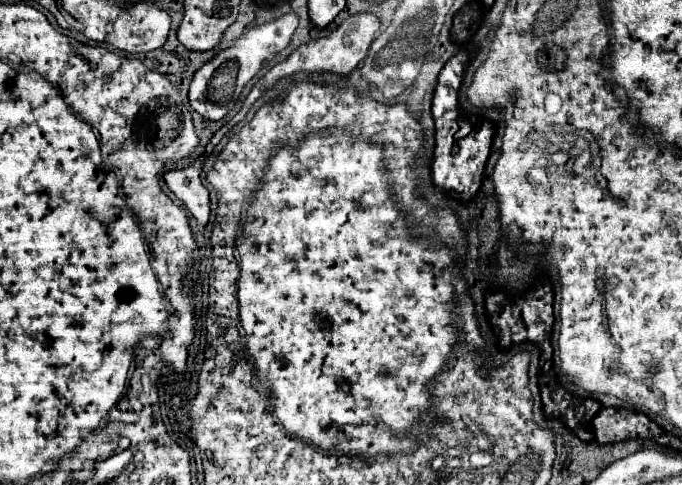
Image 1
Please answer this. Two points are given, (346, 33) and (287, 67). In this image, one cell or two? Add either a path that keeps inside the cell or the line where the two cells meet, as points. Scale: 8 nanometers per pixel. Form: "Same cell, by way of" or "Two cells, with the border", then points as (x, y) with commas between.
Same cell, by way of (336, 37), (303, 67)

